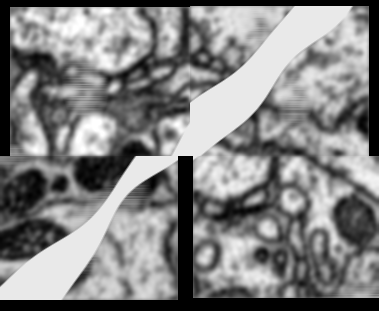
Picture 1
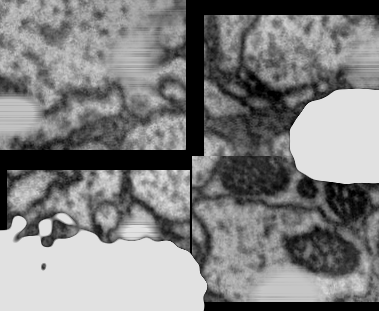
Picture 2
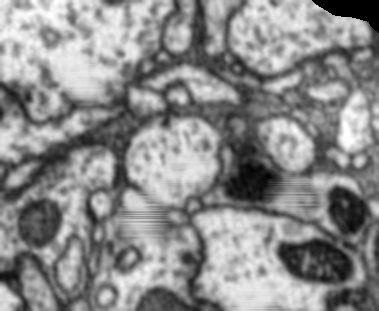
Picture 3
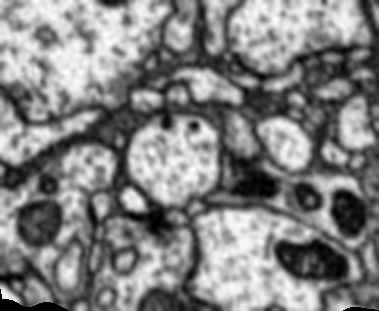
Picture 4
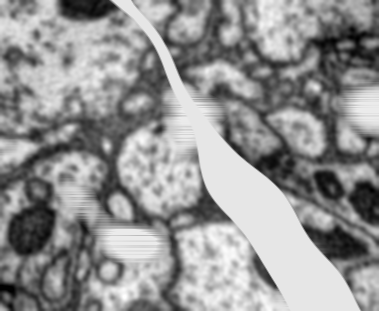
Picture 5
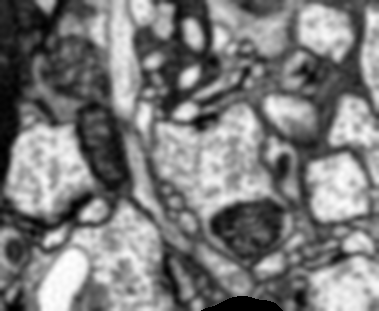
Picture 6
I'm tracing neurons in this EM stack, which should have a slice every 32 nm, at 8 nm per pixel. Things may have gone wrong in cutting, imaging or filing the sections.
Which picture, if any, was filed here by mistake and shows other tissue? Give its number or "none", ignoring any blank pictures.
6

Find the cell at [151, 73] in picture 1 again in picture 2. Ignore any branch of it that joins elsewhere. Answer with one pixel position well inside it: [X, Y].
[234, 87]

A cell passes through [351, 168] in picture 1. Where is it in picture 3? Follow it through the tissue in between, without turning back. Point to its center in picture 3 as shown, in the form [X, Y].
[20, 176]

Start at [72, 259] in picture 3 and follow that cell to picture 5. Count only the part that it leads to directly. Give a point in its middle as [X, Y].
[53, 283]

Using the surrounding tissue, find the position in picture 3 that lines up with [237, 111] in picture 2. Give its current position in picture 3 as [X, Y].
[223, 97]

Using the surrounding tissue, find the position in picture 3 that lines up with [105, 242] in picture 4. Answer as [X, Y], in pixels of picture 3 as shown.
[105, 242]

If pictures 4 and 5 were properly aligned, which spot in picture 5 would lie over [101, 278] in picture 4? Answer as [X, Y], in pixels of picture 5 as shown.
[87, 287]

